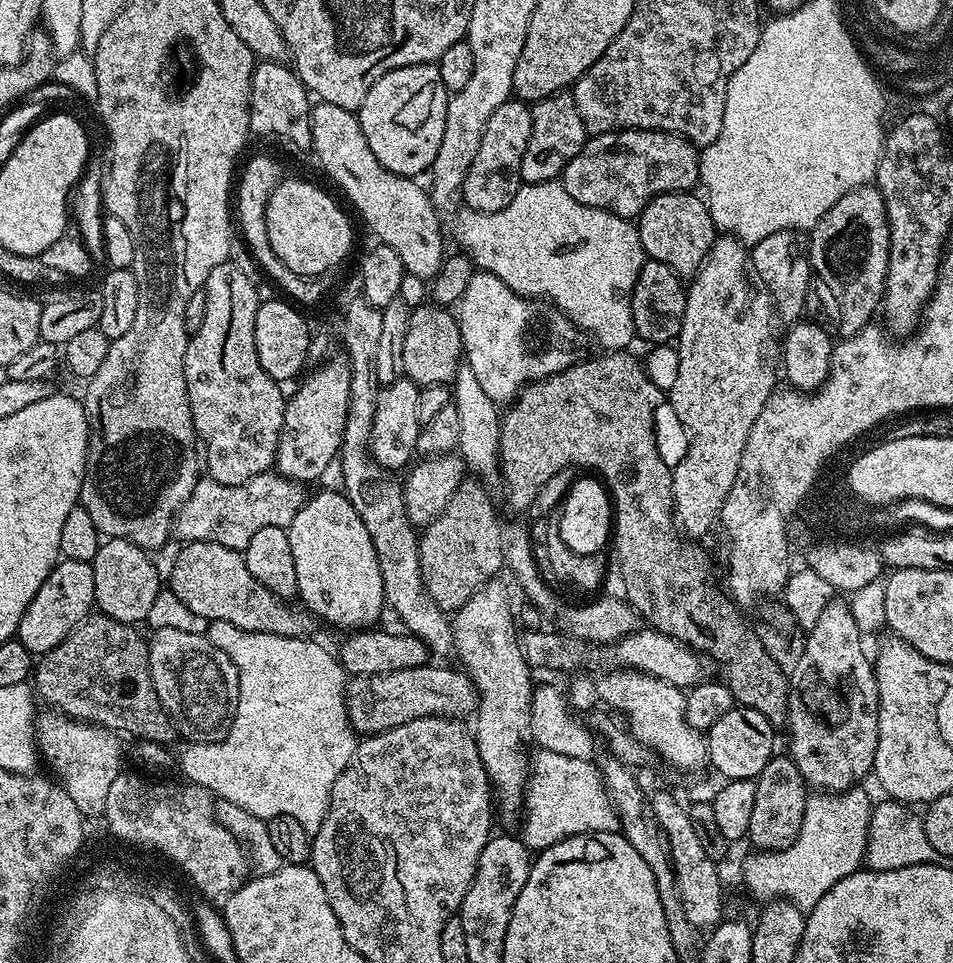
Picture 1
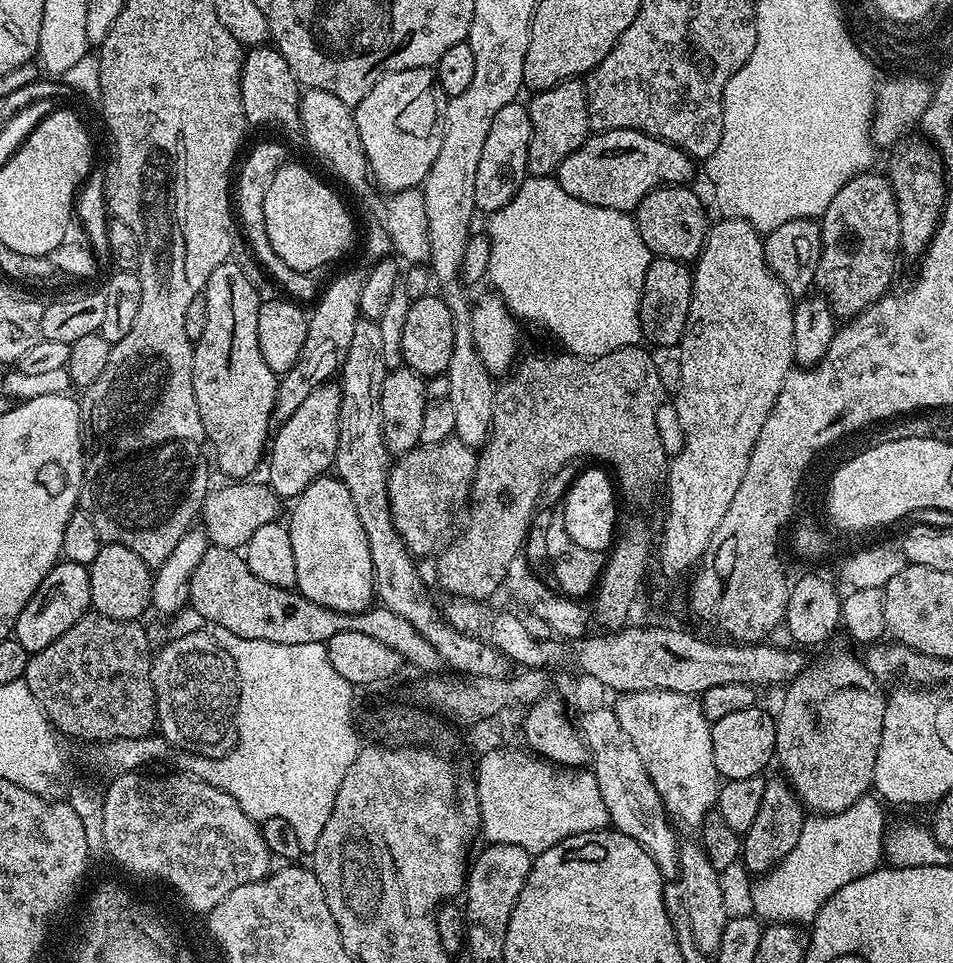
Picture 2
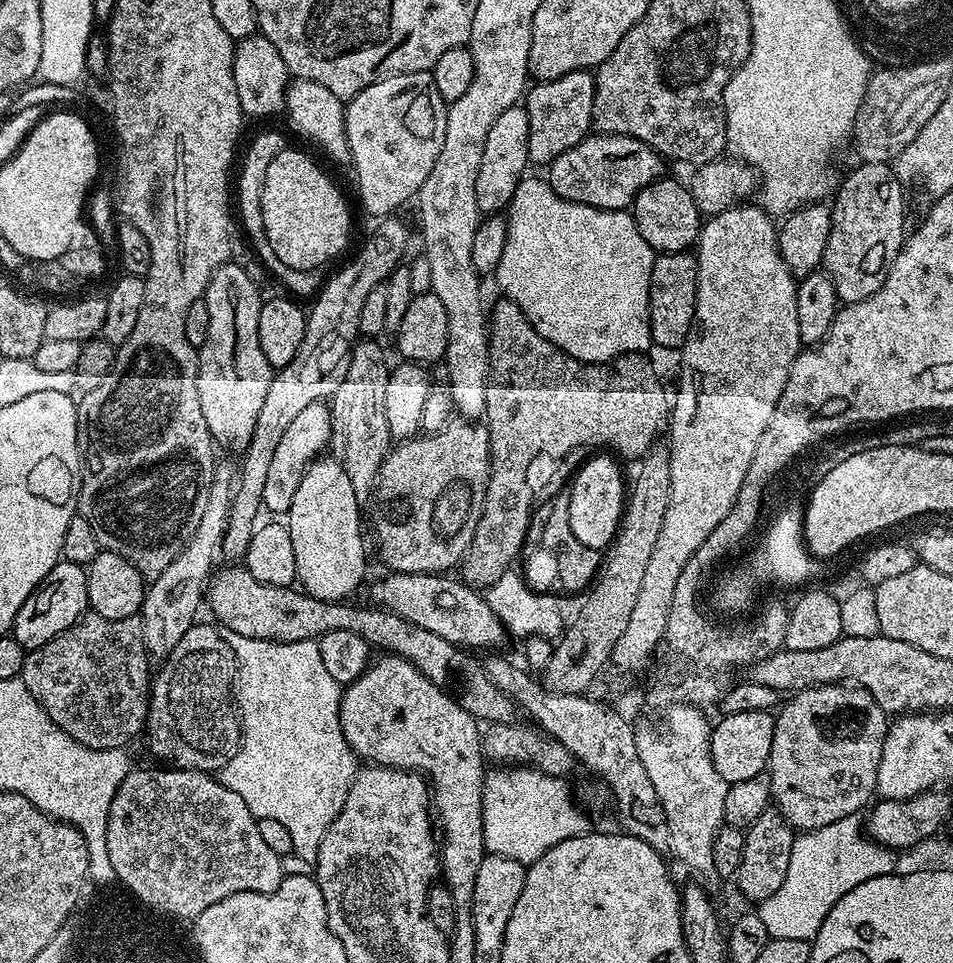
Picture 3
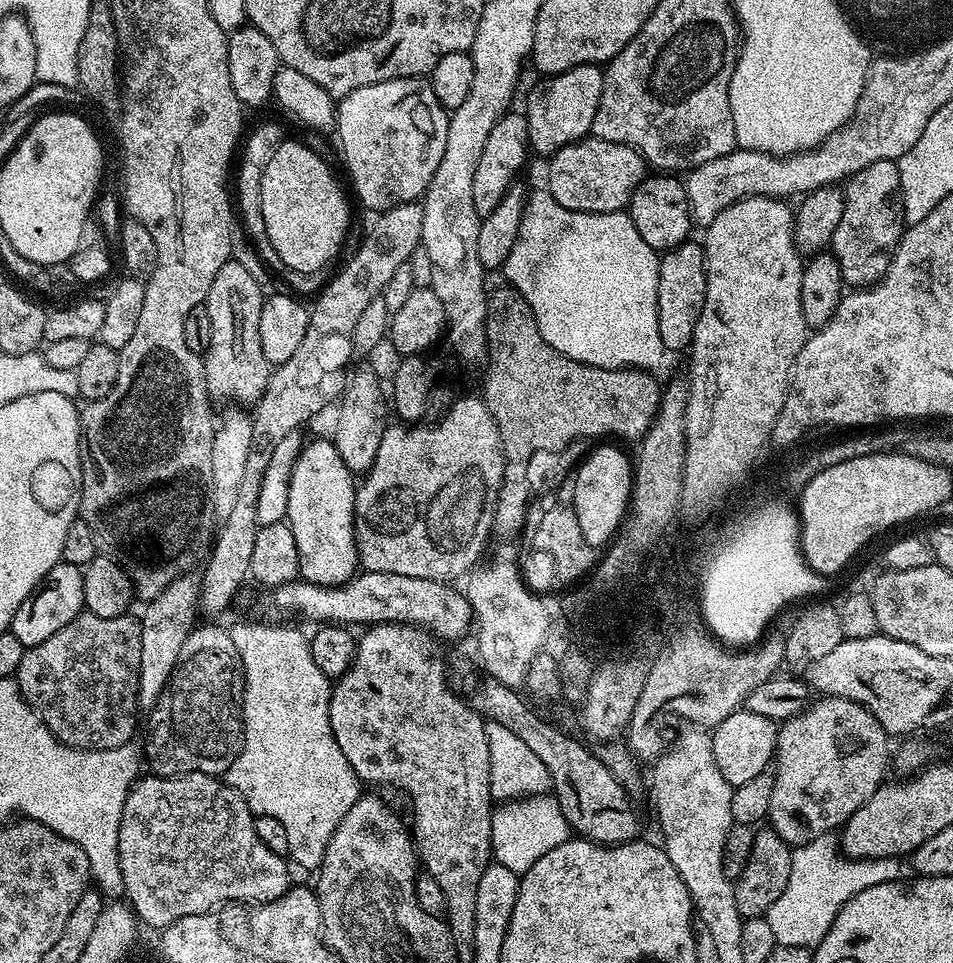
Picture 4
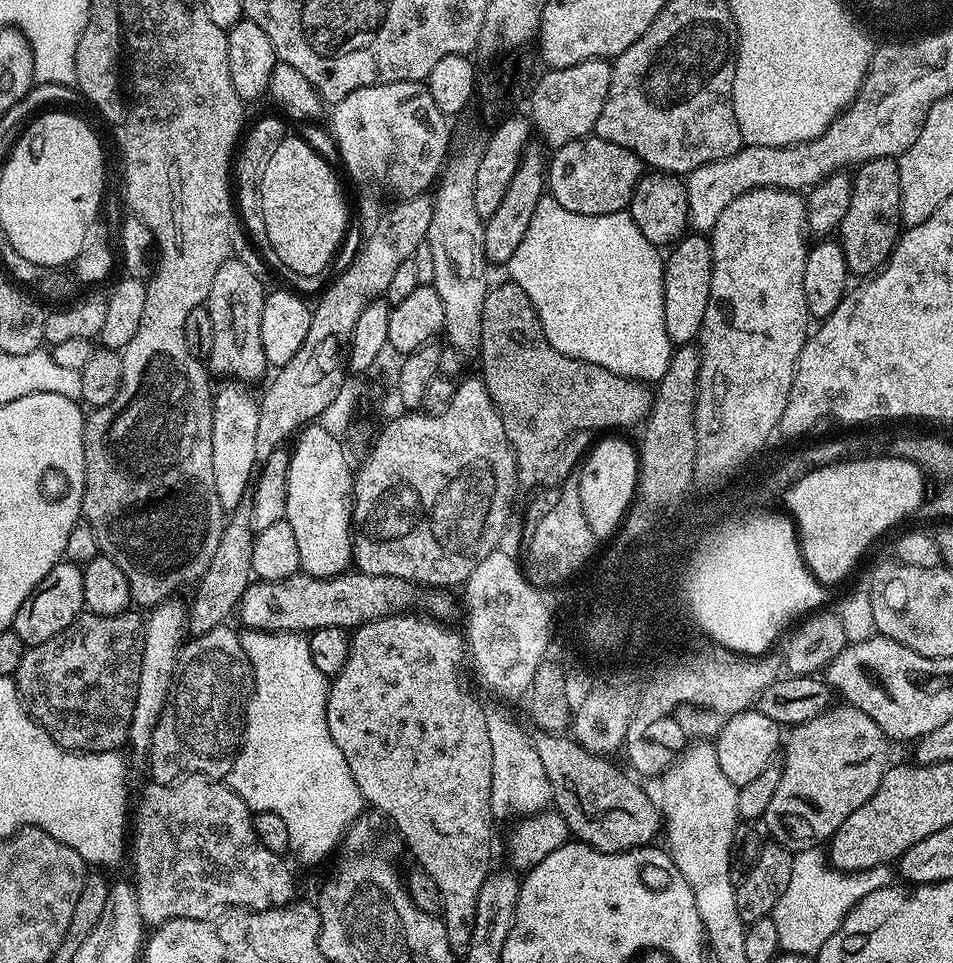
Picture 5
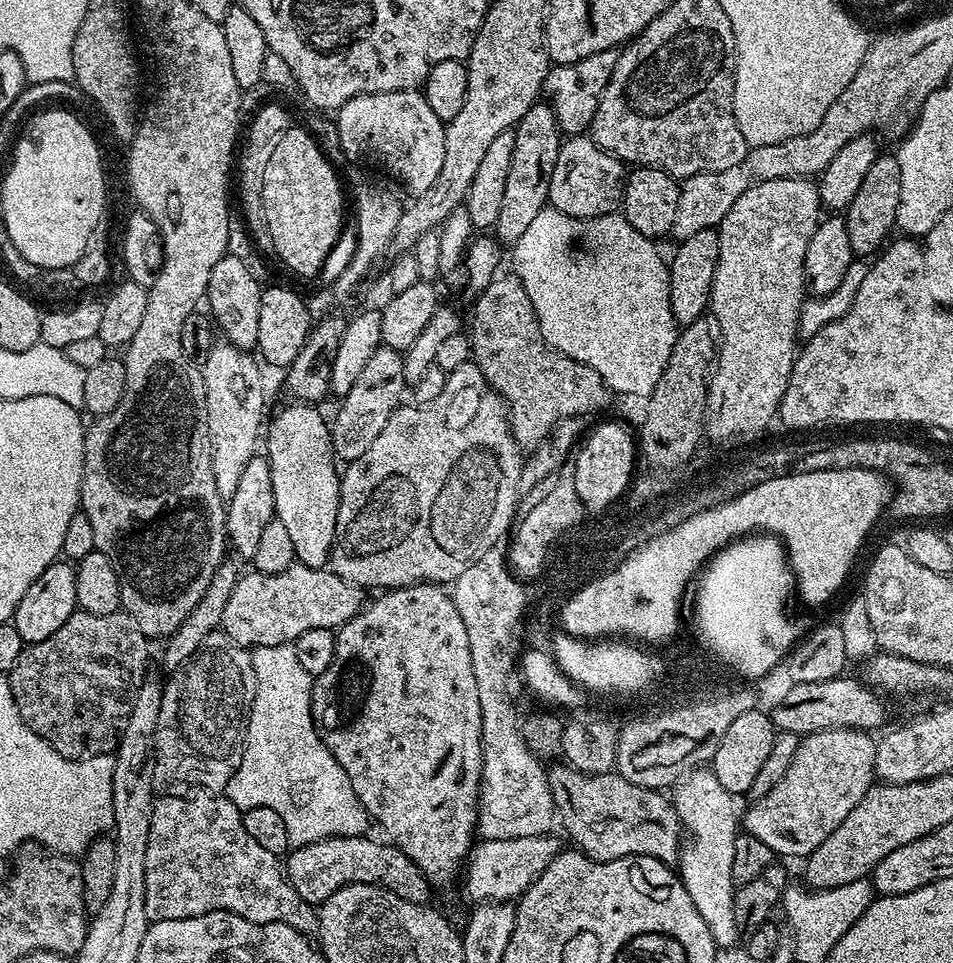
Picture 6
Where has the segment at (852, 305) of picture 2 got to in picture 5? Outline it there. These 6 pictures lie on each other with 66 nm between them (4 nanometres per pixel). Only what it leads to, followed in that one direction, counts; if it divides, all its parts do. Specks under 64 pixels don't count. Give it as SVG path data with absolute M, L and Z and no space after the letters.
M895 156L874 158L855 169L850 210L842 218L838 239L846 254L849 273L868 278L880 271L902 231L900 218L900 166Z

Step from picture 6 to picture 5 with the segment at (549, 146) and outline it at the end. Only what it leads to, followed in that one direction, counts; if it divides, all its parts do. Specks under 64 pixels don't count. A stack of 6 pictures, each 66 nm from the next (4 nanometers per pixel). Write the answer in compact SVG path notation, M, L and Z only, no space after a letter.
M528 142L522 150L518 170L514 170L514 178L510 178L510 186L502 198L502 203L498 205L498 210L494 210L494 214L490 214L490 218L484 221L484 258L489 265L504 266L510 258L514 258L514 250L518 250L522 237L530 226L534 206L538 206L538 202L546 194L549 159L549 153L543 143Z

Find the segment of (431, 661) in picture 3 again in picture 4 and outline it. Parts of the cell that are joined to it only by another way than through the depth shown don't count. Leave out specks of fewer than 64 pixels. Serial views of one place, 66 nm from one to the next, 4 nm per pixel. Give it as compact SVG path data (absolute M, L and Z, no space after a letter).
M456 660L453 664L451 661L447 673L453 690L463 696L470 707L477 714L483 716L485 721L496 720L498 726L506 726L508 730L514 730L514 734L518 734L518 738L522 738L522 742L526 742L526 746L530 746L530 750L534 750L534 754L538 754L538 758L542 758L542 764L546 766L552 779L551 795L556 797L569 829L573 833L579 834L583 839L592 840L596 844L627 844L635 841L639 837L636 835L640 832L640 816L636 813L631 798L628 797L631 796L629 789L621 786L618 778L614 778L612 771L600 761L599 755L593 749L591 752L590 749L579 744L572 737L567 736L562 729L555 728L550 721L543 720L519 696L520 692L515 687L504 685L500 680L481 671L475 663L473 664L468 660Z

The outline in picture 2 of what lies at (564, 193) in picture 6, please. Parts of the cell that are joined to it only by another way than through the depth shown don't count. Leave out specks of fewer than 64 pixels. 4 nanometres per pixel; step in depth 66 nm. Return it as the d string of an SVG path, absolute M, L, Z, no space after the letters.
M610 130L609 132L597 132L589 135L562 166L554 173L554 178L571 194L578 198L578 202L590 202L590 206L606 206L610 210L631 213L642 202L646 194L650 194L655 188L666 188L669 186L684 186L689 183L692 176L694 161L691 156L686 155L681 148L675 148L656 136L647 136L645 132L638 130Z

